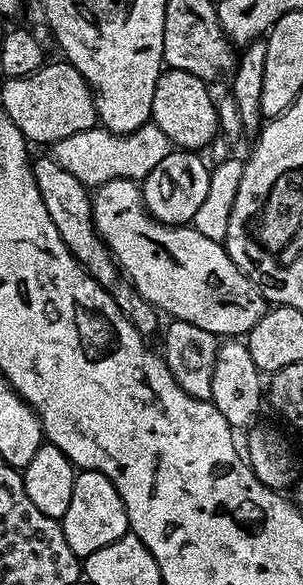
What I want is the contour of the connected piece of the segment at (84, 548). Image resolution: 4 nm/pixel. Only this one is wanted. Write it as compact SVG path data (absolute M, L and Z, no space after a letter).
M79 470L72 485L72 502L68 504L68 513L60 520L62 532L68 541L68 549L79 557L96 553L96 549L104 549L104 545L112 545L120 537L130 531L130 522L124 501L120 493L116 493L116 485L104 477L99 471Z

